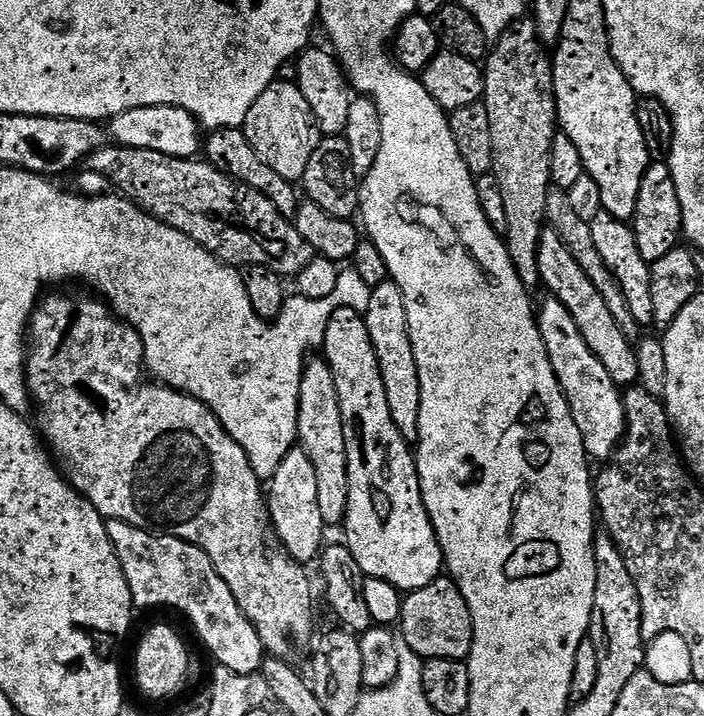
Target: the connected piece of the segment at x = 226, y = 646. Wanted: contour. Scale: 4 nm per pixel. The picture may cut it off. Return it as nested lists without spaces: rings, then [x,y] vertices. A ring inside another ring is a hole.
[[[121,520],[107,521],[106,534],[126,574],[132,602],[137,609],[160,608],[165,600],[170,607],[188,615],[189,622],[196,627],[201,642],[212,651],[219,667],[229,668],[238,674],[254,674],[263,669],[266,659],[264,644],[254,626],[242,614],[230,586],[222,582],[205,552],[177,536],[136,528]]]

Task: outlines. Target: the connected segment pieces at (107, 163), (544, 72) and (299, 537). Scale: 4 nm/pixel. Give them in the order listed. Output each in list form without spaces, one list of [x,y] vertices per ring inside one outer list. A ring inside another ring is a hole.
[[[105,146],[98,149],[94,155],[88,157],[86,168],[89,168],[92,172],[97,172],[100,176],[105,176],[105,178],[116,187],[113,189],[119,190],[123,193],[123,195],[131,200],[133,204],[137,204],[142,211],[149,212],[155,220],[160,220],[164,224],[171,226],[174,230],[186,234],[194,243],[201,244],[207,252],[212,253],[217,260],[221,260],[223,264],[228,265],[229,268],[247,270],[254,266],[266,266],[270,270],[277,272],[280,276],[285,278],[295,278],[300,276],[302,270],[306,270],[306,268],[310,266],[312,260],[317,257],[316,251],[310,246],[310,242],[306,242],[306,238],[302,238],[302,234],[298,234],[295,223],[293,223],[289,217],[281,214],[278,210],[278,206],[274,206],[274,202],[270,202],[270,198],[266,198],[261,192],[254,190],[248,184],[241,184],[239,180],[233,180],[232,177],[227,176],[225,172],[218,170],[214,165],[208,163],[207,159],[193,158],[191,160],[183,160],[182,158],[174,158],[173,156],[167,156],[166,154],[158,154],[158,150],[138,150],[137,148]]]
[[[513,26],[493,45],[484,64],[483,103],[489,110],[493,132],[494,175],[502,186],[502,198],[506,201],[508,231],[506,243],[518,278],[529,290],[539,289],[540,270],[538,254],[540,239],[546,227],[546,198],[553,191],[551,178],[552,144],[558,133],[556,91],[553,86],[551,59],[544,54],[540,36],[534,26]]]
[[[300,446],[292,448],[282,460],[282,466],[273,474],[266,488],[268,515],[272,517],[272,531],[285,552],[302,565],[311,565],[325,547],[326,525],[318,506],[318,477],[314,465]]]

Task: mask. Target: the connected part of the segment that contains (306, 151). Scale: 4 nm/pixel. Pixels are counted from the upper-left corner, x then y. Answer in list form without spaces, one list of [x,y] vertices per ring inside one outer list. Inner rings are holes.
[[[277,79],[261,94],[258,102],[254,102],[243,129],[246,138],[250,138],[250,146],[254,146],[258,158],[262,158],[266,166],[282,174],[282,178],[300,182],[310,166],[310,158],[314,158],[314,150],[318,150],[322,133],[302,90],[291,79],[284,79]]]

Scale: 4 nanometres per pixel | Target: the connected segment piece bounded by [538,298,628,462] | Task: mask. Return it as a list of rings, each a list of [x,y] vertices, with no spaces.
[[[548,298],[541,308],[539,305],[538,323],[550,366],[570,406],[570,414],[578,426],[578,434],[582,434],[585,452],[593,461],[611,461],[624,443],[624,435],[628,431],[621,388],[616,385],[614,378],[610,378],[610,374],[606,374],[606,366],[602,366],[598,358],[594,358],[594,350],[586,346],[586,338],[582,338],[578,322],[574,322],[570,310],[566,310],[562,302]]]

